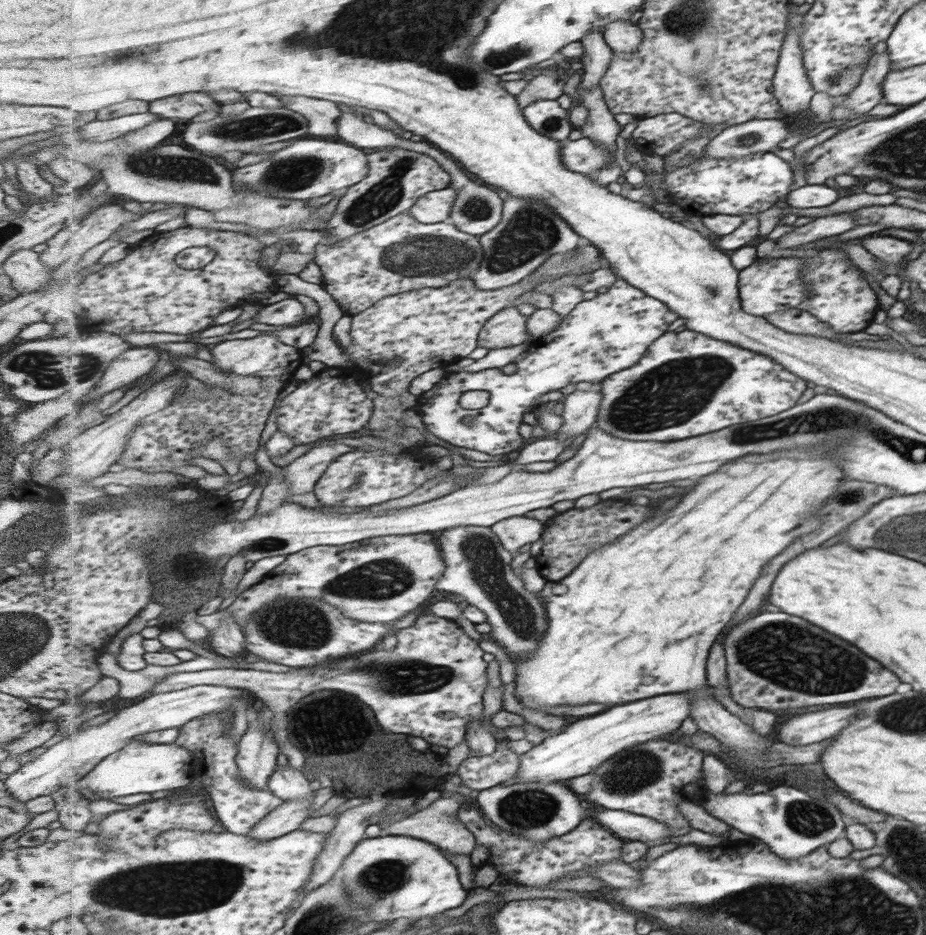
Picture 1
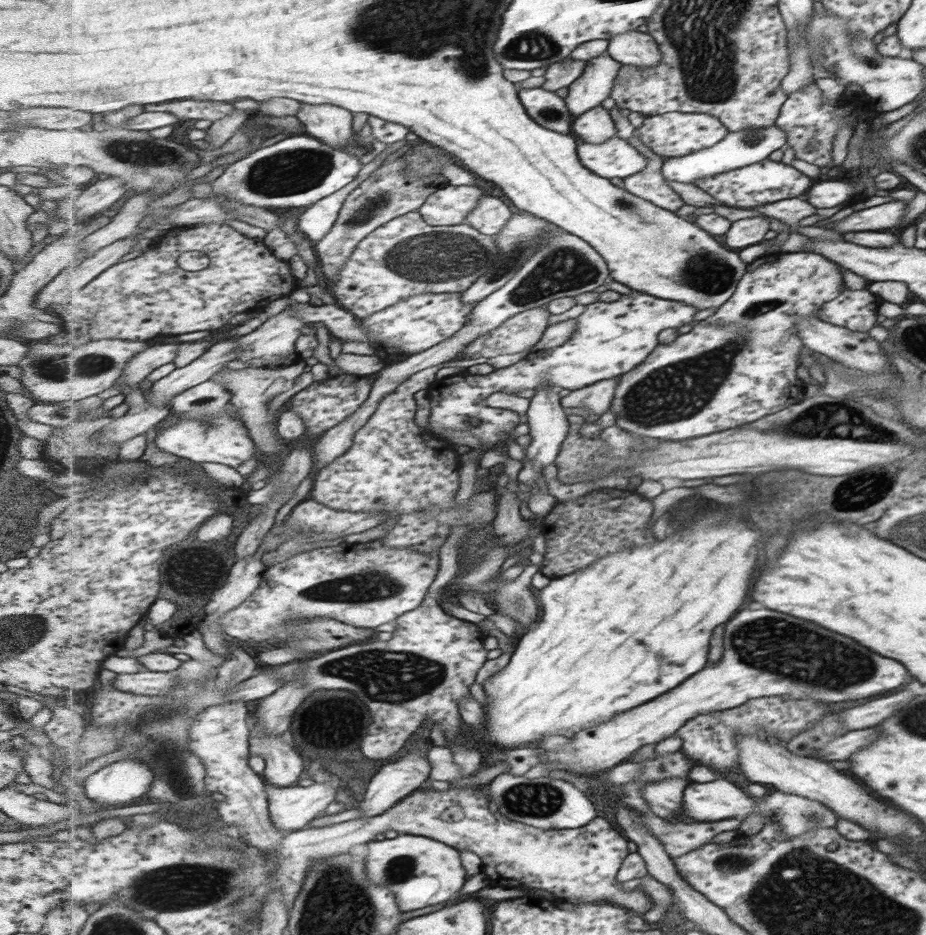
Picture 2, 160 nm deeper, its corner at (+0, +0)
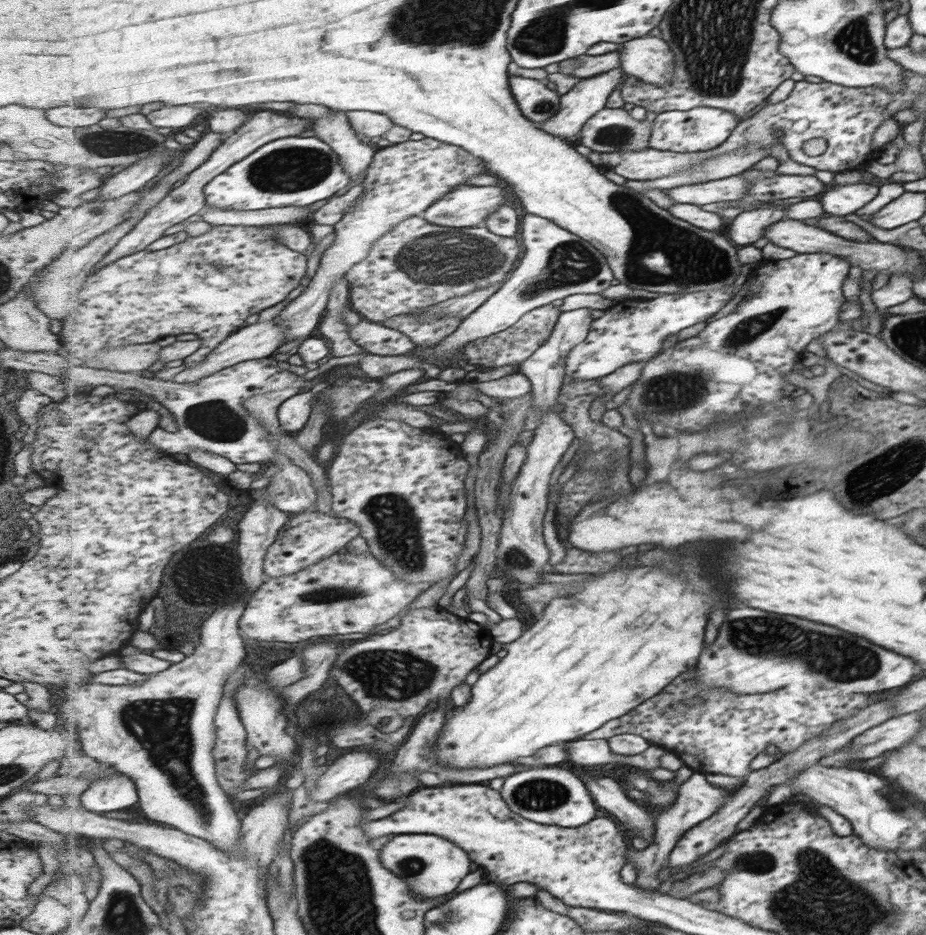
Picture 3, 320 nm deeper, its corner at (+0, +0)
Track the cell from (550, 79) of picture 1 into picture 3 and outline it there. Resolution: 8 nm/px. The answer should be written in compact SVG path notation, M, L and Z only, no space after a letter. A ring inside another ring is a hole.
M622 50L609 54L591 55L589 53L558 63L559 71L587 79L622 66Z

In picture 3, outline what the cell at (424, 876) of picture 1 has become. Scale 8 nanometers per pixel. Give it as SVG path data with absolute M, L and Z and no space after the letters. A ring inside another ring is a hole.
M401 834L383 846L384 865L395 874L403 874L403 878L411 882L411 888L415 888L415 895L421 898L444 897L471 872L469 854L455 842L435 834Z

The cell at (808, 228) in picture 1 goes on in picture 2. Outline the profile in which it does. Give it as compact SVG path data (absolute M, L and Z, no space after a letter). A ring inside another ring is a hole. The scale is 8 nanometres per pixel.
M893 200L887 204L871 206L861 212L853 212L847 218L835 222L834 232L883 231L895 226L905 214L905 202Z

